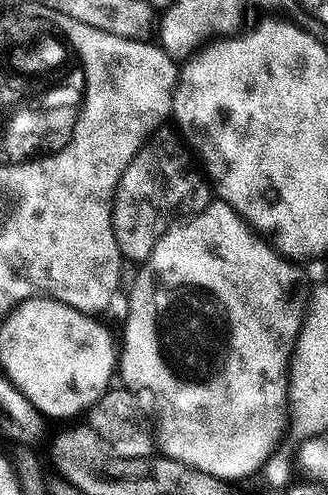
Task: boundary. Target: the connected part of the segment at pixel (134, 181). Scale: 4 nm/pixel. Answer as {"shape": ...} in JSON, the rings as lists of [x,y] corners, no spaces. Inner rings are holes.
{"shape":[[[158,130],[139,149],[127,169],[123,169],[117,196],[113,198],[115,241],[126,260],[148,259],[170,227],[188,216],[198,215],[211,202],[211,184],[202,168],[195,162],[186,144],[172,130],[165,130]]]}

